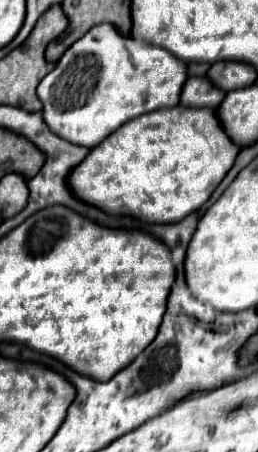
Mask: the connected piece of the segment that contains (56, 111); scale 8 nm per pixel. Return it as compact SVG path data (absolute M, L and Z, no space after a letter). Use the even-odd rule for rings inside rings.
M98 24L64 52L56 68L40 82L38 96L44 104L44 120L52 132L72 144L94 148L128 120L152 110L176 106L180 102L180 92L186 78L186 62L170 54L166 48L122 36L114 24Z

